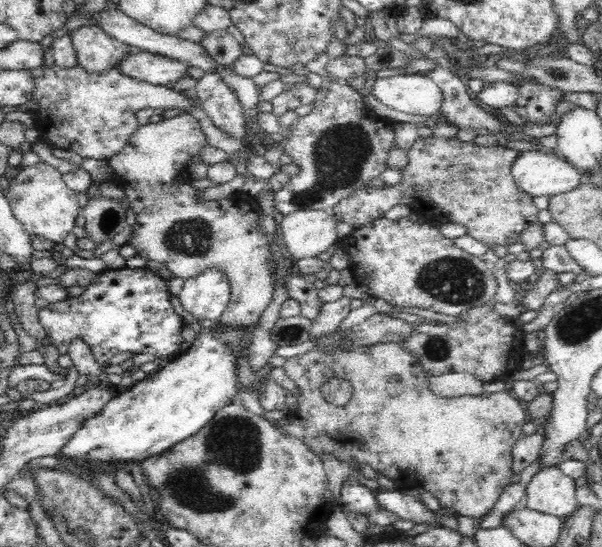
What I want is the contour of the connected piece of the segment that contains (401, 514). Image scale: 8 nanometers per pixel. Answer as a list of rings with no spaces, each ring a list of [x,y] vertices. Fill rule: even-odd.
[[[383,488],[374,491],[376,500],[380,502],[382,509],[392,511],[399,518],[407,519],[416,523],[431,523],[437,519],[435,511],[429,510],[422,501],[413,496],[404,494],[403,490],[395,489],[393,491]]]

